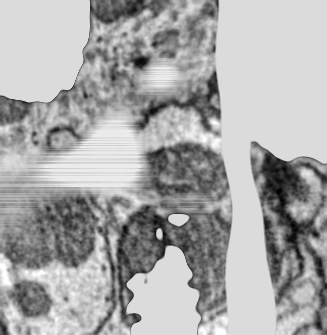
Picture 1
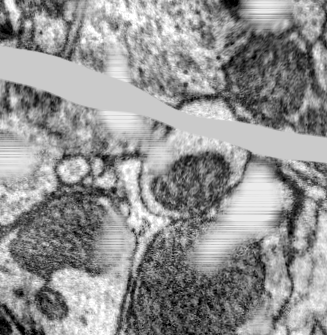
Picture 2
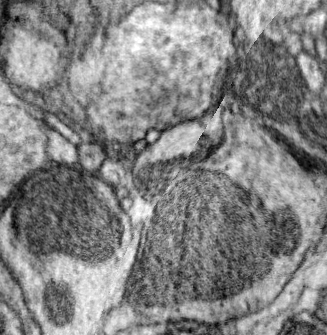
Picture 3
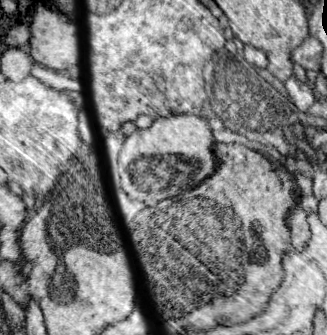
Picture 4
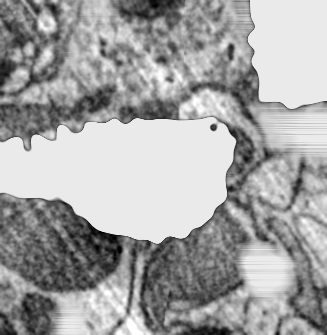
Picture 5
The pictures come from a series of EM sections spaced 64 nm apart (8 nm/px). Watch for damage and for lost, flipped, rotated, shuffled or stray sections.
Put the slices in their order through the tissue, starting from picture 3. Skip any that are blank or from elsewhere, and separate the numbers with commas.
3, 4, 2, 1, 5

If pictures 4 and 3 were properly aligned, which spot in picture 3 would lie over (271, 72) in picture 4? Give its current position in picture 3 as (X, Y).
(283, 49)

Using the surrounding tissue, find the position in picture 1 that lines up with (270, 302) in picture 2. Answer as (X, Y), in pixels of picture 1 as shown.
(287, 279)

